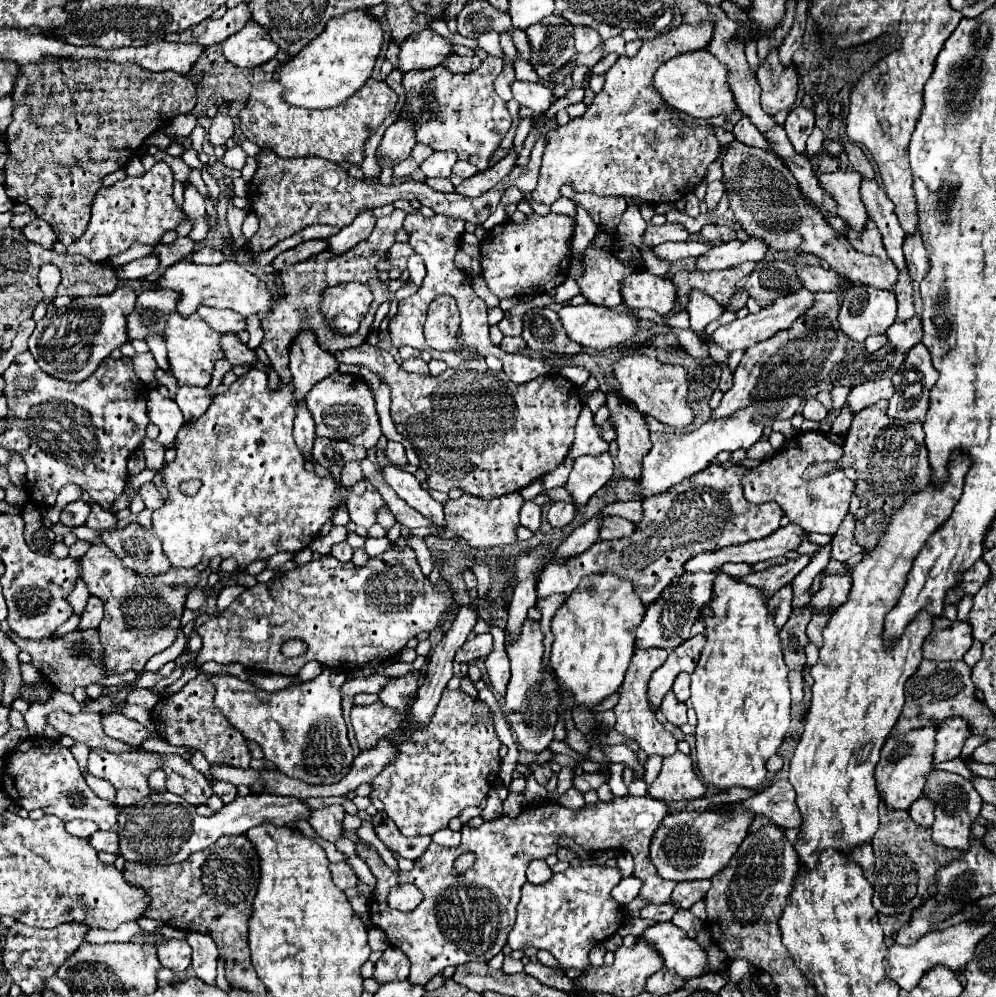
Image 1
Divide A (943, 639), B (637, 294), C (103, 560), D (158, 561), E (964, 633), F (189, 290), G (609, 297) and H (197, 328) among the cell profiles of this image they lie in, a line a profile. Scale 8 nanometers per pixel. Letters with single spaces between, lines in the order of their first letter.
A E
B
C
D
F
G
H

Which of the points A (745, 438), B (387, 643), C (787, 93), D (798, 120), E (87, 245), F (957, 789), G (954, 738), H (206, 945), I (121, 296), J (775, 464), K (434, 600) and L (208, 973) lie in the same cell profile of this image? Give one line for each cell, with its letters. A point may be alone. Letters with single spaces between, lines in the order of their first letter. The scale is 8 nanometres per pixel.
A
B K
C
D
E
F
G
H L
I
J

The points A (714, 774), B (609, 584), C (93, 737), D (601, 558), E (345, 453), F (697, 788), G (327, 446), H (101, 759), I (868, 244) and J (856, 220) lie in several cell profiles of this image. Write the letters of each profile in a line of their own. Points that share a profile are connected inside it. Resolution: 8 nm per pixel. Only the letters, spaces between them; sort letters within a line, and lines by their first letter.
A
B
C
D
E G
F
H
I
J

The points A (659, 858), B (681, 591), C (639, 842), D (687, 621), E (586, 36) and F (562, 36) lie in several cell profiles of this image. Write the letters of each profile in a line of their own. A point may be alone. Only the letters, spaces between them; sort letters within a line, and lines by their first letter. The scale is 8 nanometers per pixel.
A
B D
C
E
F

